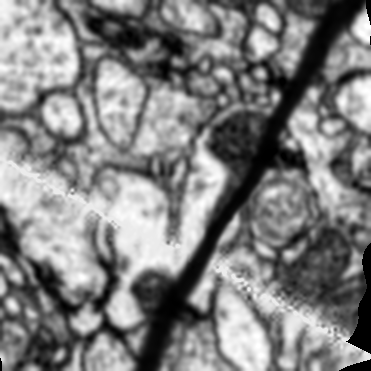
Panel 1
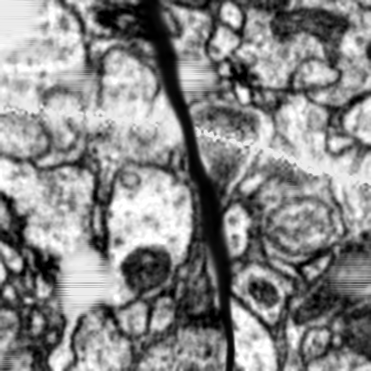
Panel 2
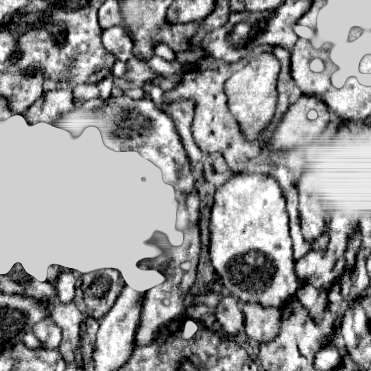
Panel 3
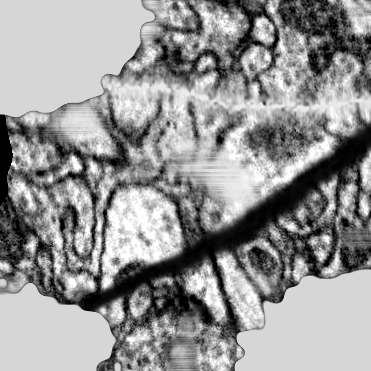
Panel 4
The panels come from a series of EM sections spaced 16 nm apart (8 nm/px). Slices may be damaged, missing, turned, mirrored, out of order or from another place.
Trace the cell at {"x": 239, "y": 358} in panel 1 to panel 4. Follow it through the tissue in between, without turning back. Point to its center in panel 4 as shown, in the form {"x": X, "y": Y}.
{"x": 251, "y": 318}

